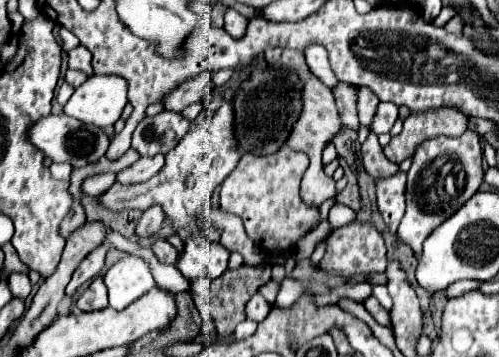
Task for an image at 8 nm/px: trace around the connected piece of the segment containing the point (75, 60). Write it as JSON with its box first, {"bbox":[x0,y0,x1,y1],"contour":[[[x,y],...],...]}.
{"bbox":[69,45,93,77],"contour":[[[79,45],[75,49],[69,51],[69,69],[77,69],[77,71],[83,71],[87,77],[93,75],[93,67],[91,67],[91,53]]]}

